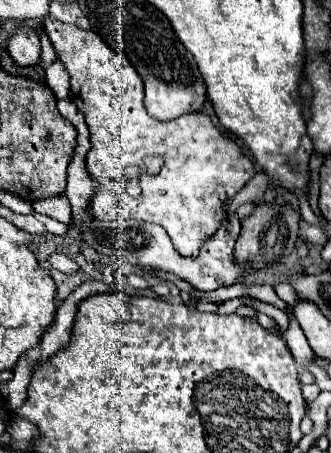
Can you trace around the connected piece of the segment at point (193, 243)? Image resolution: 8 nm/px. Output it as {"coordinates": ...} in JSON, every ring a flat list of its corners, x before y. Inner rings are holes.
{"coordinates":[[52,16,44,18,44,32,50,36,52,46,58,58,64,62,70,74,70,100,84,114,88,130,90,130,90,152,86,156,86,170,96,180,96,192,90,200,90,214,96,220,118,220,118,218,134,218,140,222,160,224,170,236,174,248,192,258,200,252,200,244,218,232,220,224,228,218,226,202,240,192,250,178,254,176,252,162,242,154,240,146,230,138,222,136,220,130,212,124,212,120,202,112,184,114,178,120,156,120,148,116,142,100,142,80,140,74,132,68,130,60,122,54,114,52,102,38,94,32,82,30,78,26,70,26,54,20],[146,156,162,156,164,164,156,176,146,172,144,158]]}

